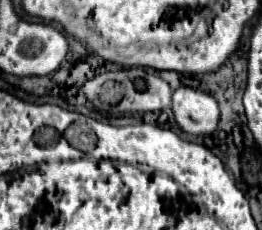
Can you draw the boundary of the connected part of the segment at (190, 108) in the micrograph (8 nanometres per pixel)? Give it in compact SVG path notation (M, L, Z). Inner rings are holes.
M178 88L172 96L172 112L182 132L204 136L212 134L218 126L218 104L216 100L194 88Z

